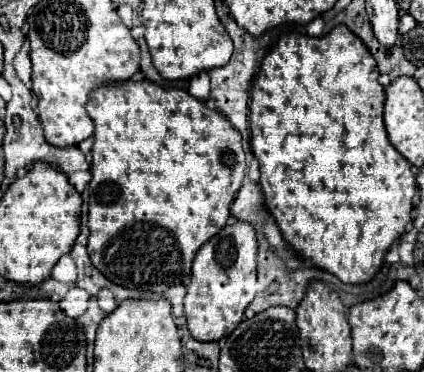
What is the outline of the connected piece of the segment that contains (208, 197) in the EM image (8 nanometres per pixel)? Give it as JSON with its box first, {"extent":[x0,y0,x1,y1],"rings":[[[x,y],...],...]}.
{"extent":[88,80,246,292],"rings":[[[142,80],[142,82],[122,82],[122,84],[112,84],[112,86],[102,86],[98,90],[94,90],[90,94],[88,100],[88,114],[96,124],[96,132],[94,132],[94,146],[92,146],[92,182],[88,186],[90,192],[90,240],[88,240],[88,252],[90,252],[90,260],[92,264],[114,284],[124,286],[124,288],[136,288],[136,290],[150,290],[150,292],[164,292],[170,284],[176,282],[186,282],[192,270],[192,260],[196,256],[196,252],[214,236],[218,234],[228,218],[230,218],[230,204],[236,196],[236,192],[240,190],[244,178],[246,178],[246,160],[244,160],[244,150],[242,150],[242,138],[240,132],[232,128],[232,124],[226,120],[226,116],[222,116],[218,110],[210,110],[204,102],[196,100],[194,96],[190,96],[184,90],[178,90],[178,96],[172,96],[172,92],[176,90],[164,90],[162,86],[150,82],[150,80]]]}

